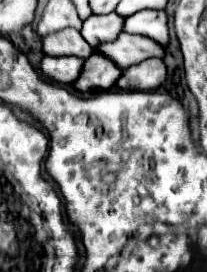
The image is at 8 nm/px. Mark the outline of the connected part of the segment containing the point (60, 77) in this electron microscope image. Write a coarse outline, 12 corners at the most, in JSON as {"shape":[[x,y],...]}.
{"shape":[[44,57],[40,67],[56,83],[80,77],[84,59]]}

